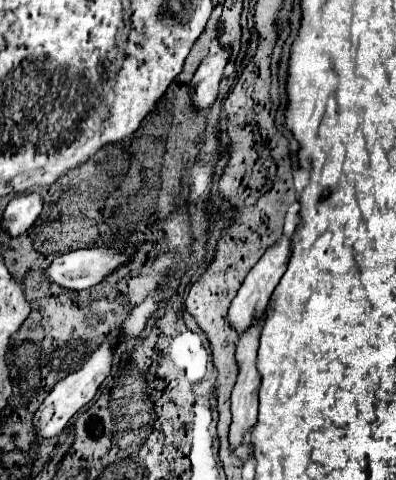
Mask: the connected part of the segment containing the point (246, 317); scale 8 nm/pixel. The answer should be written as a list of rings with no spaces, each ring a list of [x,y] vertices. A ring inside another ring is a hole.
[[[281,237],[279,243],[275,243],[271,249],[267,249],[265,255],[259,259],[259,263],[249,271],[249,275],[245,277],[239,293],[231,301],[231,307],[227,311],[227,321],[229,321],[229,327],[237,335],[243,335],[249,327],[253,327],[257,323],[257,319],[261,319],[261,315],[263,315],[263,311],[265,311],[265,307],[269,303],[269,297],[271,297],[273,289],[277,287],[281,275],[287,269],[287,263],[289,263],[289,239]]]

